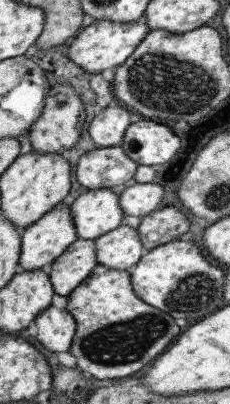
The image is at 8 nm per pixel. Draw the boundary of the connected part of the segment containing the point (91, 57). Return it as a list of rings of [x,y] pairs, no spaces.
[[[106,20],[86,21],[85,25],[73,36],[67,47],[67,58],[73,61],[77,67],[81,67],[86,73],[100,73],[105,69],[111,69],[120,65],[134,51],[134,48],[142,41],[148,26],[142,20],[120,24]]]

